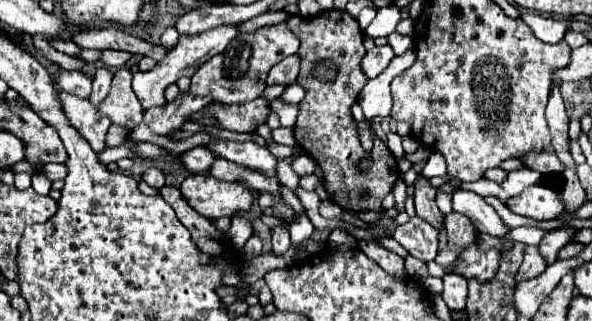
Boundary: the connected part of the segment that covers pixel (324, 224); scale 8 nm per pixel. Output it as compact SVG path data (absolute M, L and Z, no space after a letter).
M298 186L296 188L296 196L300 198L300 202L302 202L304 210L306 210L306 216L310 218L310 222L314 224L314 228L322 228L322 230L332 228L332 220L326 220L326 218L320 216L319 206L322 201L316 196L315 192L306 192L304 188Z

